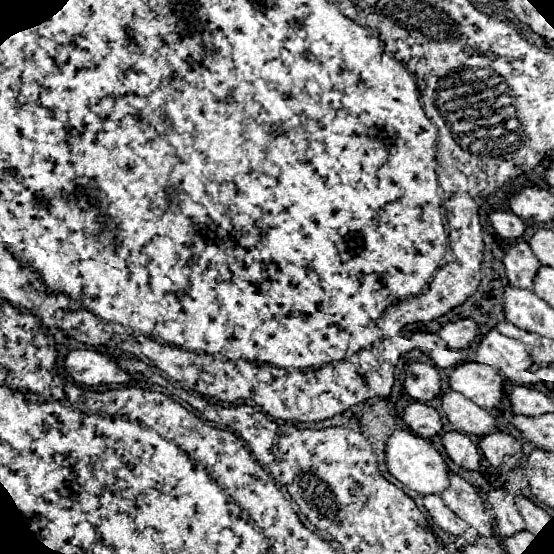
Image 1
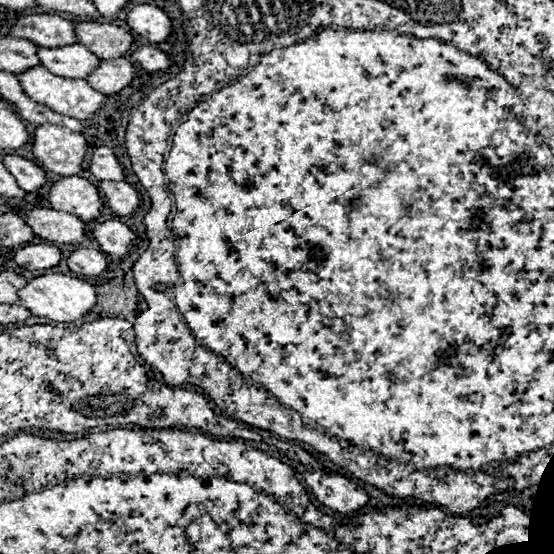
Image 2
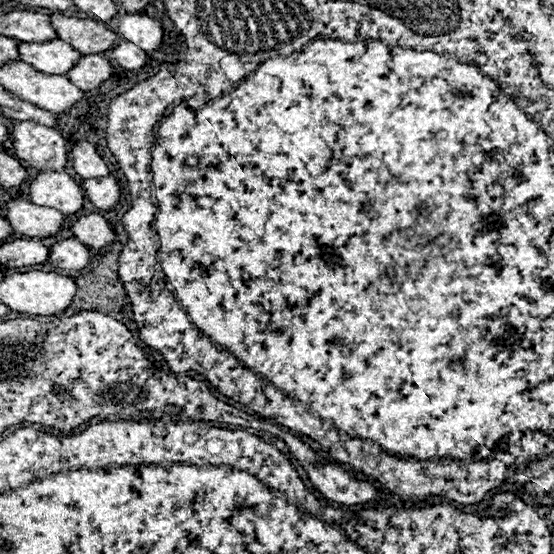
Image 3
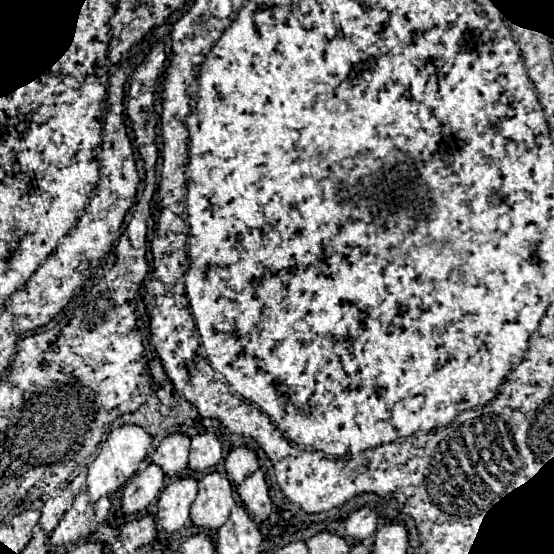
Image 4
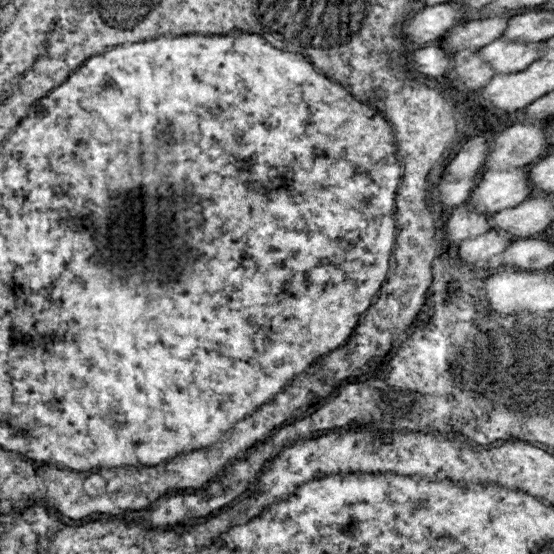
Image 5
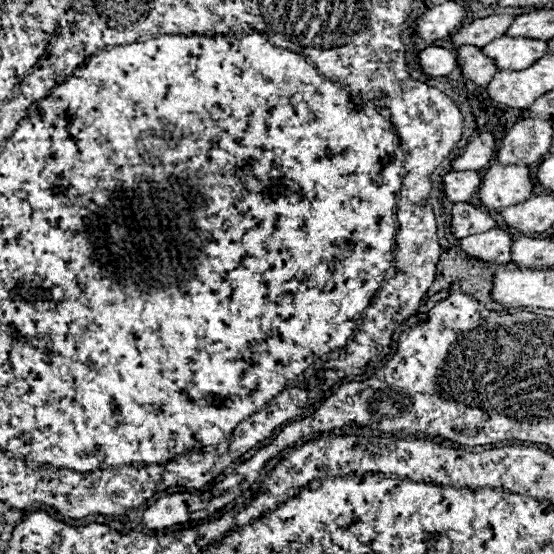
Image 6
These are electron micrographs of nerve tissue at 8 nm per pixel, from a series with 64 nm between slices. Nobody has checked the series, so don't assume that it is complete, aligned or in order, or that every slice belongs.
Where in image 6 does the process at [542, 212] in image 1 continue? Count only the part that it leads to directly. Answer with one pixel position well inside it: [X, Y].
[442, 20]

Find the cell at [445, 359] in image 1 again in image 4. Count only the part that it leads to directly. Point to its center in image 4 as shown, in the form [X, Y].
[241, 463]

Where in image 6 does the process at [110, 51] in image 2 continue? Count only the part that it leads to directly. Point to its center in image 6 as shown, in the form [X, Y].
[482, 31]

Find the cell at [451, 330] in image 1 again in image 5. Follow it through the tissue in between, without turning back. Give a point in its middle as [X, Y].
[469, 162]

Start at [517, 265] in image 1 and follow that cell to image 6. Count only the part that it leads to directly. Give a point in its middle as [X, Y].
[476, 66]

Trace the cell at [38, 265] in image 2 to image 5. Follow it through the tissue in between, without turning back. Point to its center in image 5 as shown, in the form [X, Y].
[528, 254]

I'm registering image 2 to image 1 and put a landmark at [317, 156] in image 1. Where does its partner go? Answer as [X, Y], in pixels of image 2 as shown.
[337, 155]

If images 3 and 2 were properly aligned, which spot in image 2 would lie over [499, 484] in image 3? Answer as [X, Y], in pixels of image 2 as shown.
[497, 495]

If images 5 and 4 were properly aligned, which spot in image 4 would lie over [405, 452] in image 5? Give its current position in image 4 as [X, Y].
[60, 274]

